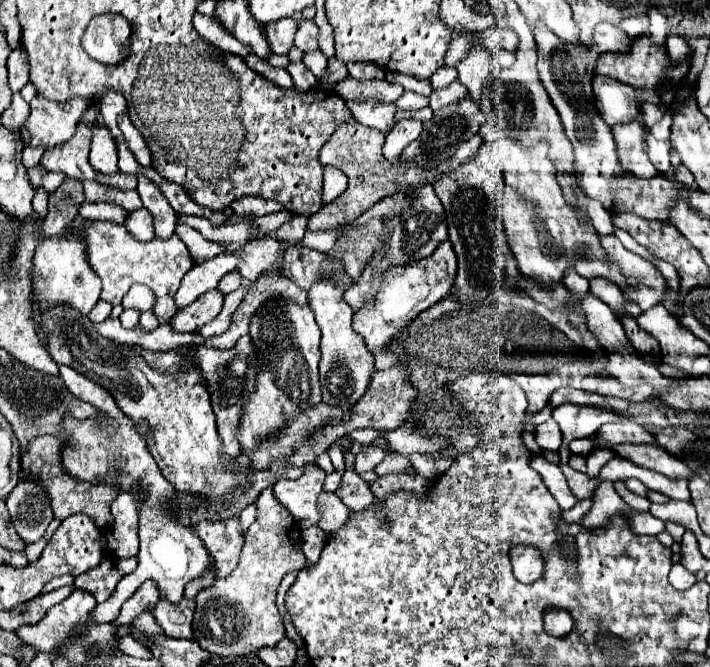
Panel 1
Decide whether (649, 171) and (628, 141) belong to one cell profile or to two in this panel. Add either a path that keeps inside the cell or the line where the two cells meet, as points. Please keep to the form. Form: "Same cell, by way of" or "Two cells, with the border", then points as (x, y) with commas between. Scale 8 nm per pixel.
Same cell, by way of (637, 149)

